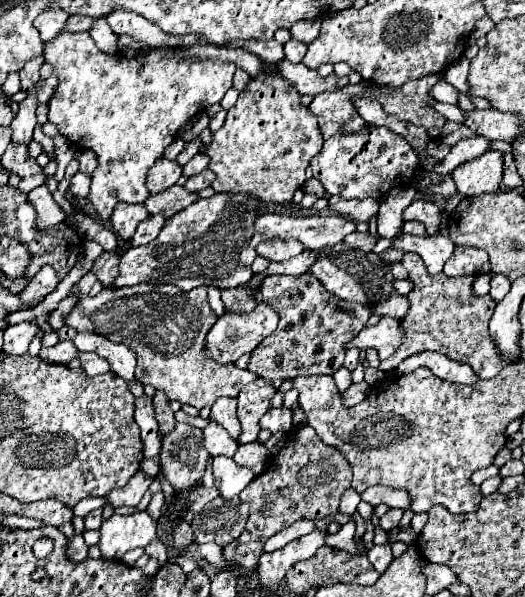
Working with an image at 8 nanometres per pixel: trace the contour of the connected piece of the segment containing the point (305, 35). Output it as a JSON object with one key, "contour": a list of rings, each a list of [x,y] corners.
{"contour":[[[313,19],[313,21],[301,21],[291,29],[291,37],[297,41],[305,41],[311,43],[319,37],[319,23],[321,19]]]}

